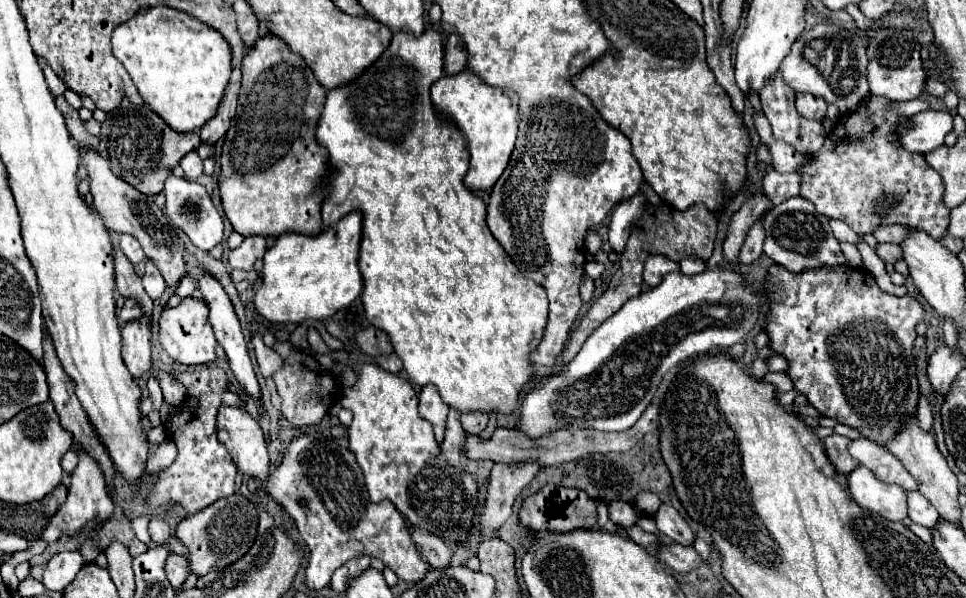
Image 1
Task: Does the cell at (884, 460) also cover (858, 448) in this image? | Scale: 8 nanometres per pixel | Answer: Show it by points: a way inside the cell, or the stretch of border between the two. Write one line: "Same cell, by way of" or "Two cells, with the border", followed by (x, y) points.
Same cell, by way of (871, 450)

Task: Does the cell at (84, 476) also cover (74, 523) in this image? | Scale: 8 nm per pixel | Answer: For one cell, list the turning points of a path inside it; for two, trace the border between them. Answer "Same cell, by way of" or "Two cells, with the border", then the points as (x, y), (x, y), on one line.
Same cell, by way of (86, 494), (86, 513)

